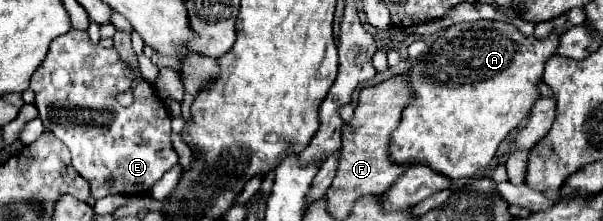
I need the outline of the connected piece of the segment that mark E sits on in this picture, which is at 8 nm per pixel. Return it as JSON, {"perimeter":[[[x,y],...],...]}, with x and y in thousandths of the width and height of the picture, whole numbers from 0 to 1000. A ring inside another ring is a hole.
{"perimeter":[[[119,127],[113,154],[90,172],[73,281],[53,335],[50,398],[60,425],[60,480],[66,498],[73,570],[116,670],[119,751],[149,824],[149,860],[159,905],[179,878],[216,887],[229,869],[249,869],[255,824],[262,824],[272,778],[279,778],[299,733],[299,706],[285,661],[285,534],[272,462],[259,434],[259,416],[242,362],[219,389],[219,326],[199,271],[192,226],[149,199],[146,145]],[[216,398],[222,398],[222,462],[216,489],[202,489],[192,434]]]}

